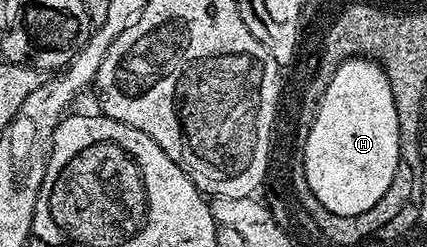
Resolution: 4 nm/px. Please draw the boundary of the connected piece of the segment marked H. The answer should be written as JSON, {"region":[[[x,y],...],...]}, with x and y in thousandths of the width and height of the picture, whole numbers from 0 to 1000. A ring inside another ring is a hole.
{"region":[[[852,227],[820,231],[801,251],[763,344],[719,555],[724,595],[712,619],[719,741],[738,806],[747,806],[747,822],[756,822],[766,854],[813,883],[817,870],[862,854],[897,802],[897,781],[913,757],[925,713],[927,668],[941,652],[934,506],[916,336],[909,332],[909,304],[895,267]]]}

